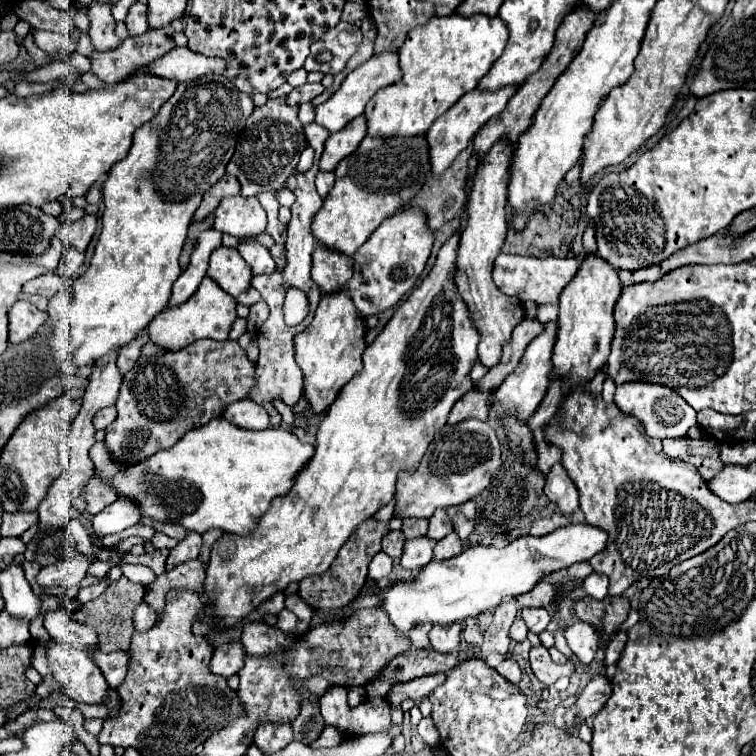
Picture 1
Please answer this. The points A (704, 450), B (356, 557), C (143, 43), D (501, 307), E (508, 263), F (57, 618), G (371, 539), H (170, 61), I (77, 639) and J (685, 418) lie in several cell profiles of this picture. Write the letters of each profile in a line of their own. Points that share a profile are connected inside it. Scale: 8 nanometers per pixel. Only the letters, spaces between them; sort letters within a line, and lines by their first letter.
A
B G
C
D
E
F I
H
J

